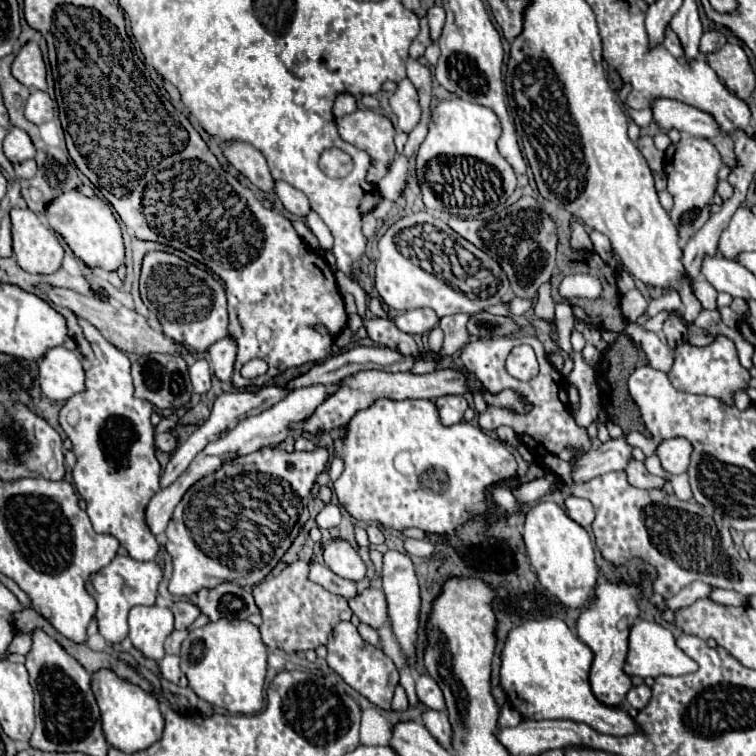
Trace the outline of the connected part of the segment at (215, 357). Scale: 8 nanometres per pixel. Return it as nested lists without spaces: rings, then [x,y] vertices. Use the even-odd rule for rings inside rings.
[[[227,335],[225,339],[219,339],[217,343],[213,343],[213,347],[209,347],[209,355],[211,355],[213,373],[221,381],[229,381],[231,375],[233,375],[233,363],[235,363],[235,355],[237,355],[237,341],[231,335]]]

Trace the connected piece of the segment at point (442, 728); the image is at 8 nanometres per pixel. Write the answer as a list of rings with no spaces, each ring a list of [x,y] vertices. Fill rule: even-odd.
[[[423,709],[421,713],[423,725],[429,729],[429,733],[445,747],[449,749],[451,743],[451,725],[447,719],[445,711],[433,711],[433,709]]]

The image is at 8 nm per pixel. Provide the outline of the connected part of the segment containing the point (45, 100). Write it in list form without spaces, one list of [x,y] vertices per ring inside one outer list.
[[[31,91],[27,103],[25,103],[25,117],[31,123],[45,123],[53,119],[53,101],[45,91]]]

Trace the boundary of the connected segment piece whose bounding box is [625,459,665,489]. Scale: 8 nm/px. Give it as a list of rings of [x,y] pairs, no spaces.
[[[631,459],[631,461],[629,461],[629,467],[625,469],[625,473],[627,473],[629,483],[631,483],[633,487],[639,487],[639,489],[651,489],[651,487],[661,489],[663,483],[665,483],[661,477],[651,475],[651,473],[645,469],[645,465],[643,465],[641,461],[637,461],[637,459]]]

